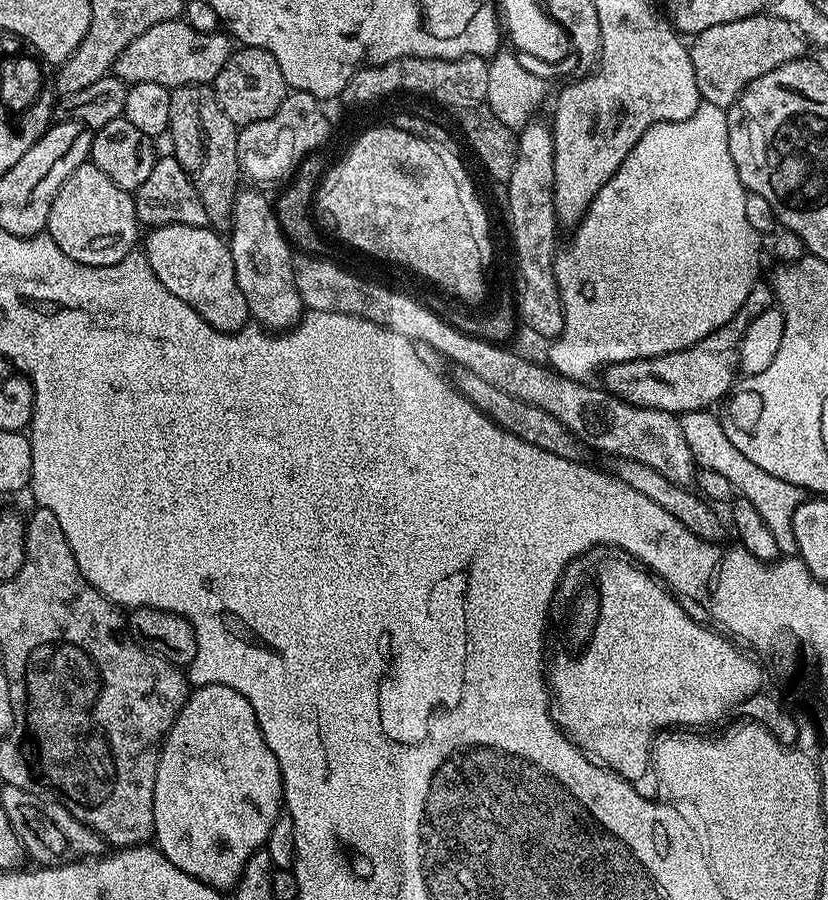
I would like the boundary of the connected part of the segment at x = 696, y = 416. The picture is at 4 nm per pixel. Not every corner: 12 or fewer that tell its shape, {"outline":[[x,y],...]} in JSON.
{"outline":[[711,411],[686,412],[699,469],[730,479],[762,516],[781,555],[797,553],[804,490],[759,469]]}

